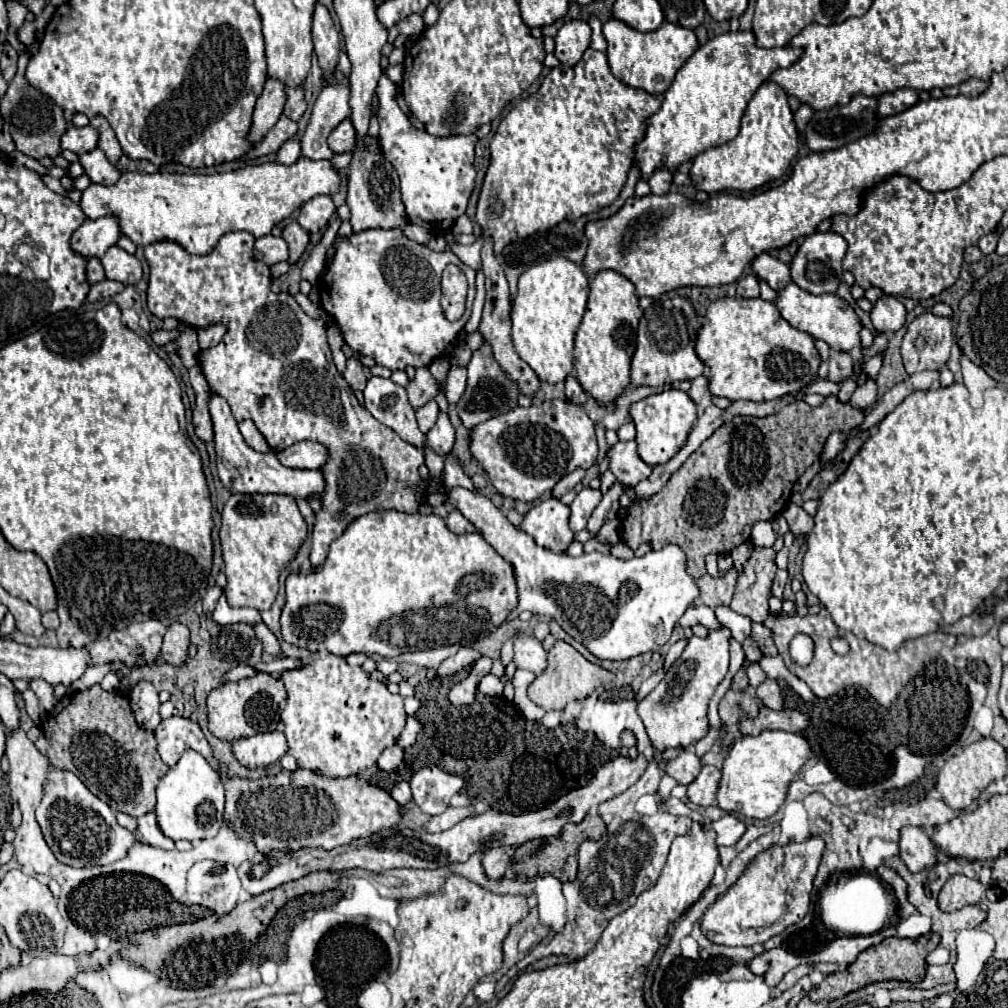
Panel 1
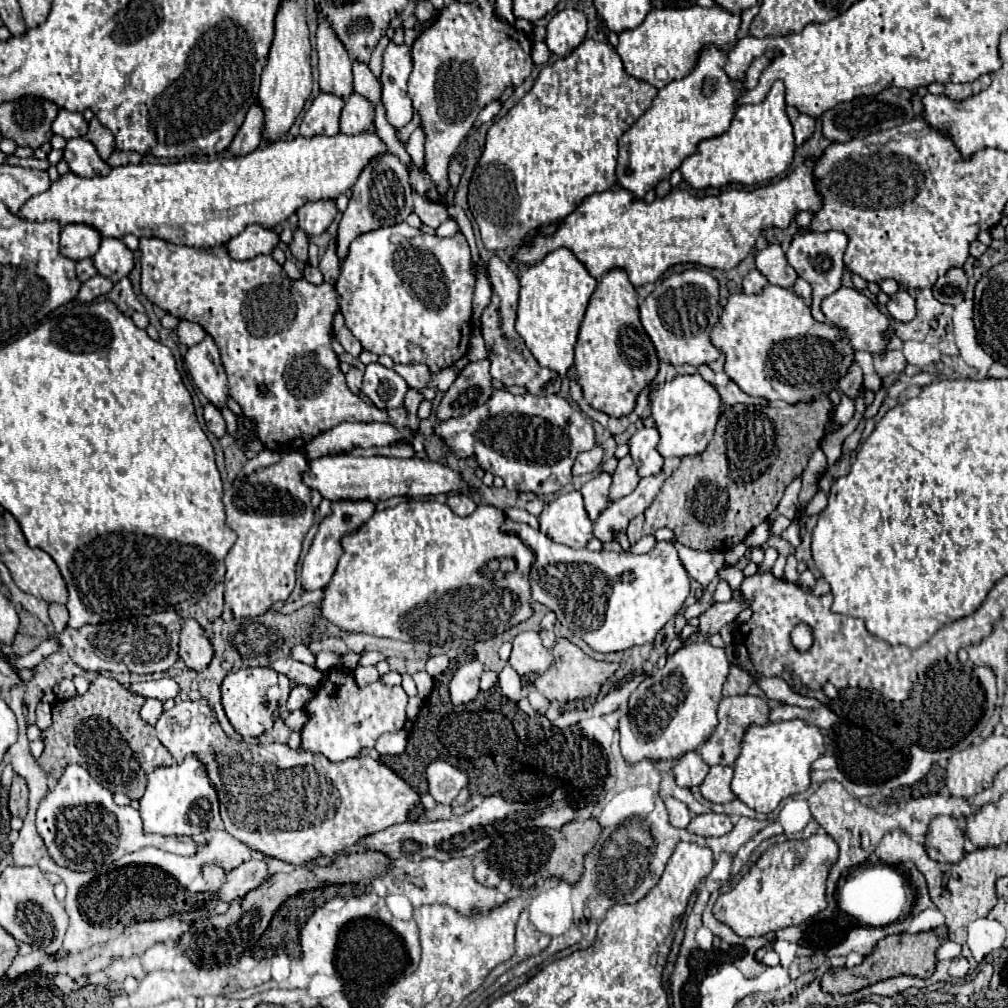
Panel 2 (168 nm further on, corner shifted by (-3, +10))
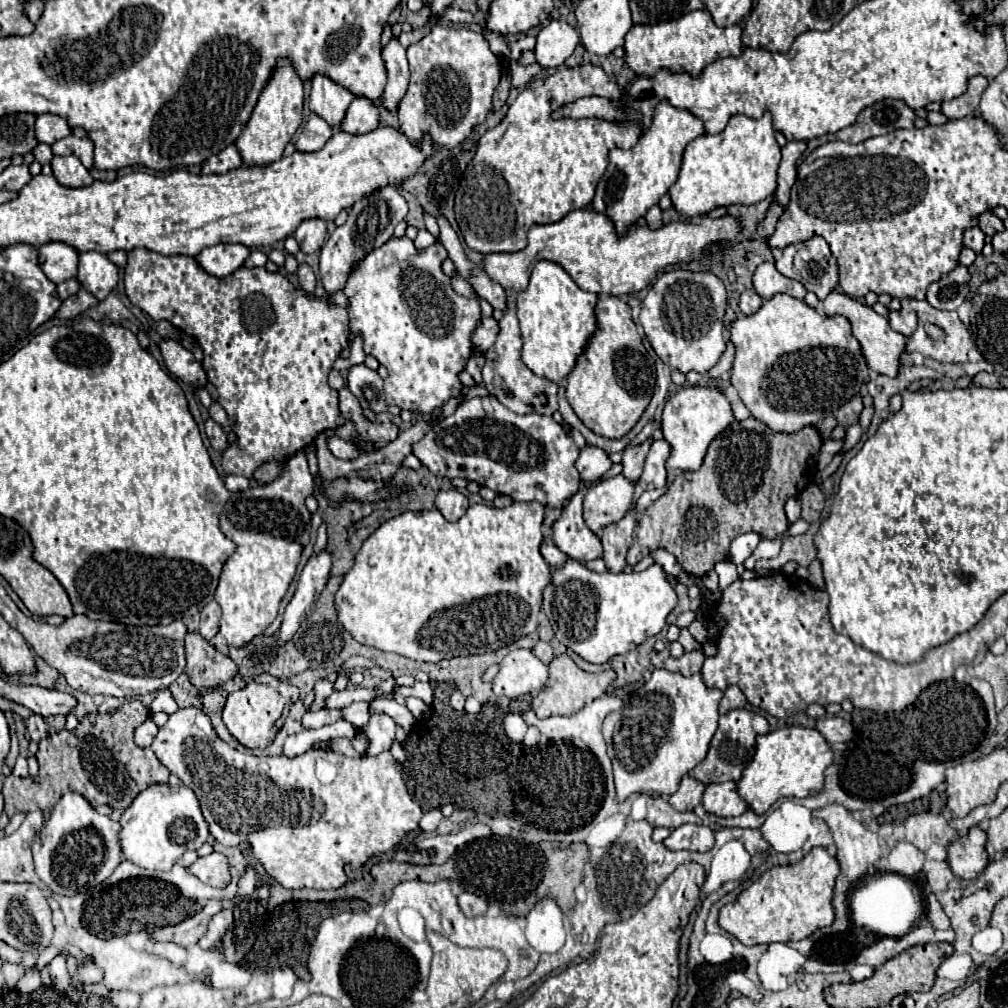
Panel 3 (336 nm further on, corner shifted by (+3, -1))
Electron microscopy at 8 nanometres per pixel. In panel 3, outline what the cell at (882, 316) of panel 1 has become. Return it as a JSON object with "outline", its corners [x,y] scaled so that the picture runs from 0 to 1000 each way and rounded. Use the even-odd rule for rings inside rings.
{"outline":[[[895,305],[893,309],[885,309],[881,313],[881,318],[883,318],[883,324],[895,332],[905,332],[907,326],[909,326],[909,311],[903,307],[903,305]]]}

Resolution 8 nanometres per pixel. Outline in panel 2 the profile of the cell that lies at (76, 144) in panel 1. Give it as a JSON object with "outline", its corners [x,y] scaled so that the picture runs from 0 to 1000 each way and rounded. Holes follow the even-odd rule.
{"outline":[[[60,109],[58,117],[52,121],[52,131],[69,139],[75,135],[83,135],[87,129],[87,121],[81,117],[79,111],[67,111]]]}

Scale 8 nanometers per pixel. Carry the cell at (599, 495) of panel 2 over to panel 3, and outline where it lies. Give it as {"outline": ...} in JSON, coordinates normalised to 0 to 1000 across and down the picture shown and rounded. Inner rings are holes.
{"outline":[[[611,471],[587,481],[579,491],[579,517],[593,529],[605,519],[611,519],[619,513],[627,501],[629,479],[621,477],[619,471]]]}

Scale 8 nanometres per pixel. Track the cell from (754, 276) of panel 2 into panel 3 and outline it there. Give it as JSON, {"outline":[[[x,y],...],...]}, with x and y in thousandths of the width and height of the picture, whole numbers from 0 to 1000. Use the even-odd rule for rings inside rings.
{"outline":[[[742,287],[734,293],[734,309],[738,313],[750,311],[750,307],[754,307],[754,303],[756,303],[756,295],[748,287]]]}

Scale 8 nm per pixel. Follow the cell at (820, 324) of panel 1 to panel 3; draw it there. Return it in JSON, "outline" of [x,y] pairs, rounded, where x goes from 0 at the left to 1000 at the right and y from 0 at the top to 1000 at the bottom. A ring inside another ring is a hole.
{"outline":[[[825,289],[817,299],[817,313],[825,314],[825,313],[835,313],[843,318],[845,322],[845,330],[847,334],[851,336],[853,344],[855,344],[855,352],[859,356],[859,362],[861,366],[869,368],[869,370],[875,370],[875,372],[881,372],[881,374],[889,374],[891,370],[891,356],[893,356],[893,350],[897,348],[897,338],[899,334],[895,330],[889,330],[883,322],[881,322],[881,316],[871,313],[869,309],[865,309],[865,305],[861,303],[855,303],[853,299],[837,293],[837,291],[831,291],[831,289]]]}

